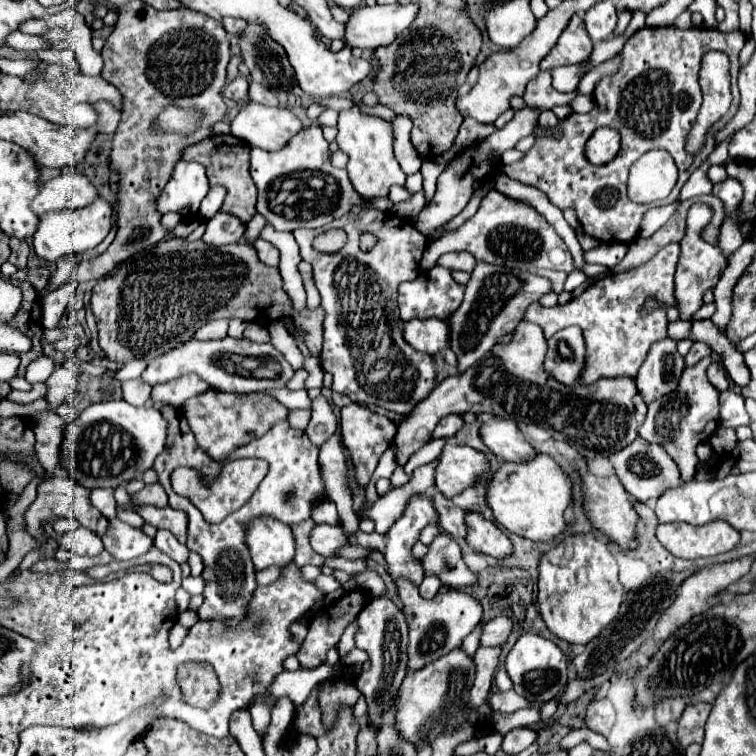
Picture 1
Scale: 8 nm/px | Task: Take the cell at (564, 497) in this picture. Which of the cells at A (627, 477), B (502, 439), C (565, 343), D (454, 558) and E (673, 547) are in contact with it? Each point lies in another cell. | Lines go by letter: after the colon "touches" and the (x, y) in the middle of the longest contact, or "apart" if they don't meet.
A: apart
B: touches (522, 462)
C: apart
D: apart
E: apart

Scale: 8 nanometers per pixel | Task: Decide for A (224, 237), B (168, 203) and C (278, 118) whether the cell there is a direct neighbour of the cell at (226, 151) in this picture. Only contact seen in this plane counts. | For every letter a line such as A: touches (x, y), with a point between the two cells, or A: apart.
A: touches (234, 216)
B: touches (202, 164)
C: touches (240, 138)

